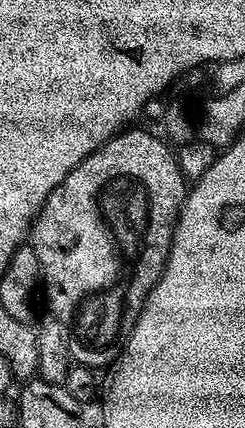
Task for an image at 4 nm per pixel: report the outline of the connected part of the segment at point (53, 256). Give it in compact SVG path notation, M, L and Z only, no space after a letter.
M138 126L130 127L118 136L112 136L103 147L96 148L90 156L83 158L55 190L47 198L47 202L41 211L38 212L36 220L31 225L31 247L41 263L41 274L43 277L43 292L49 295L49 309L52 315L65 323L65 327L70 329L74 337L81 340L93 340L101 332L101 324L109 328L112 324L117 324L120 320L135 322L141 316L141 311L145 308L145 302L149 298L149 291L157 285L157 279L161 277L161 272L165 269L165 263L169 257L169 247L173 245L173 229L177 226L177 216L181 213L181 205L185 203L187 195L187 181L181 172L181 166L174 149L160 135L152 136L149 132L144 132Z

